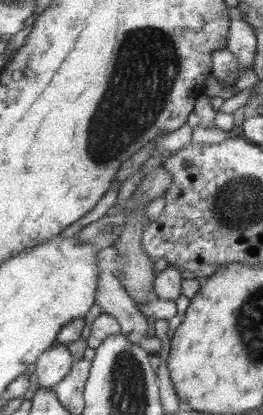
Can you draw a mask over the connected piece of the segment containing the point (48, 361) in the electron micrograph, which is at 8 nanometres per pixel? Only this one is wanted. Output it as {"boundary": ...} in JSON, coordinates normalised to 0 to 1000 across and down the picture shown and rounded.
{"boundary":[[[255,831],[175,846],[137,875],[129,892],[144,908],[144,935],[209,940],[285,877]]]}

